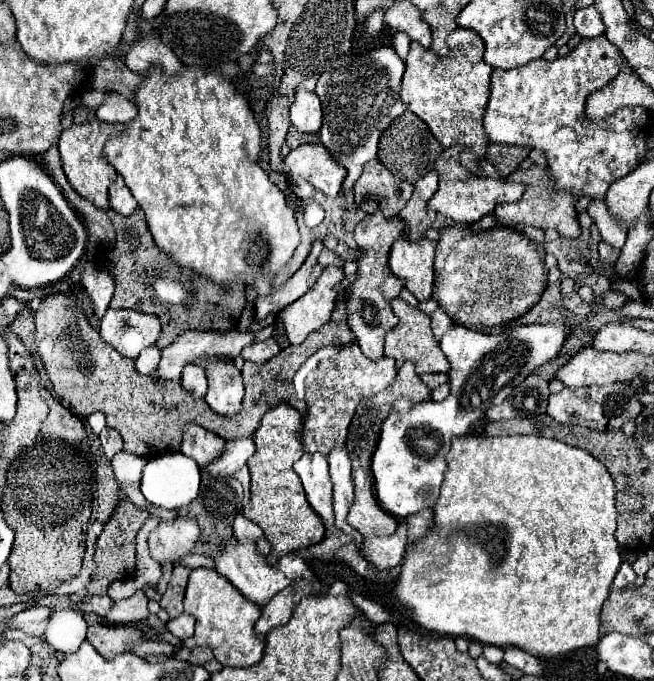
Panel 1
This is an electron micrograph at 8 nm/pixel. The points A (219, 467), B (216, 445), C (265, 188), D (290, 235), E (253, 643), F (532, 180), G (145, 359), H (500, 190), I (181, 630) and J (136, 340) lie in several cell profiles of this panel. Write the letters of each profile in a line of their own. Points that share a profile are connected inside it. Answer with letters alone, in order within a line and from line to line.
A
B
C D
E
F
G
H
I
J

